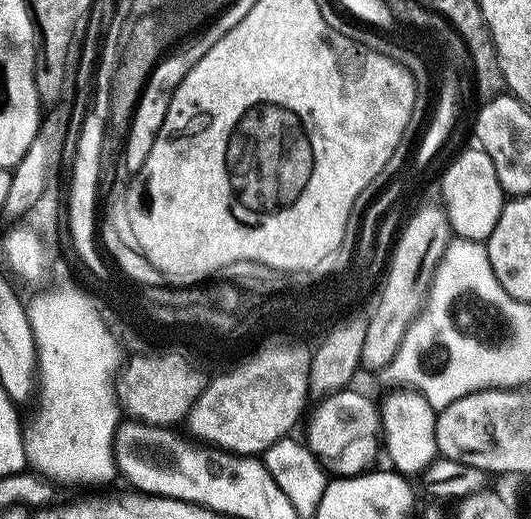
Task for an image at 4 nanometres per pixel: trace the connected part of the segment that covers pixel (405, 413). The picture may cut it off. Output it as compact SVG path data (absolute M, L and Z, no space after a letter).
M392 389L379 404L382 447L388 450L388 459L393 468L405 477L419 476L437 458L436 417L437 408L411 389Z

